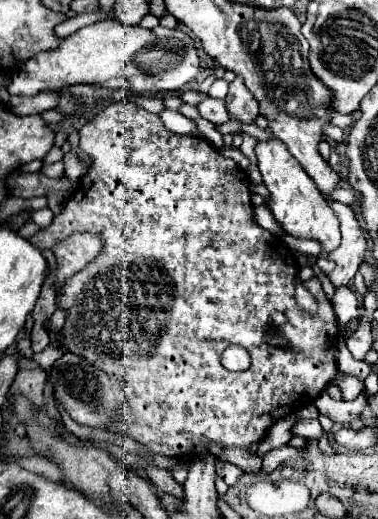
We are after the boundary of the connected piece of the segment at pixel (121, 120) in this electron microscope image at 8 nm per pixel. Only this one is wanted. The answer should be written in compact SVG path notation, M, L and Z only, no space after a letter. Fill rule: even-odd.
M117 102L117 104L107 106L103 112L99 112L91 122L87 122L79 130L79 138L81 138L79 148L93 158L93 166L79 180L79 188L75 190L75 196L71 196L67 200L65 210L57 218L53 218L51 226L41 228L41 232L37 236L33 236L31 240L39 248L53 250L57 244L65 242L73 232L91 232L101 238L103 250L97 254L97 258L93 262L89 262L81 272L77 272L65 280L61 292L57 294L57 308L65 310L65 314L67 314L65 326L59 332L63 350L75 354L75 356L81 356L95 368L103 370L107 376L123 382L127 388L127 400L123 402L121 412L117 412L109 430L113 430L115 434L125 434L125 436L145 444L149 450L159 452L169 458L195 460L203 454L211 454L209 442L217 442L221 446L245 446L245 448L259 446L267 438L271 426L277 420L293 414L301 404L315 402L315 398L321 392L325 392L325 386L335 378L335 374L337 374L335 352L337 352L337 336L339 336L337 318L335 316L315 316L313 318L295 304L293 294L295 294L295 286L299 282L297 280L299 264L297 264L295 256L291 254L287 244L281 244L281 240L277 236L273 236L271 232L267 232L265 228L261 228L255 222L253 204L251 204L251 184L249 184L247 172L243 168L239 168L235 162L231 162L229 158L217 156L219 160L215 160L215 146L209 140L205 140L203 136L171 134L163 126L159 114L149 114L135 102ZM271 328L279 336L289 340L287 348L273 346L265 340L265 330L269 332ZM229 346L241 346L249 352L251 366L245 372L231 372L231 370L223 368L221 354Z

